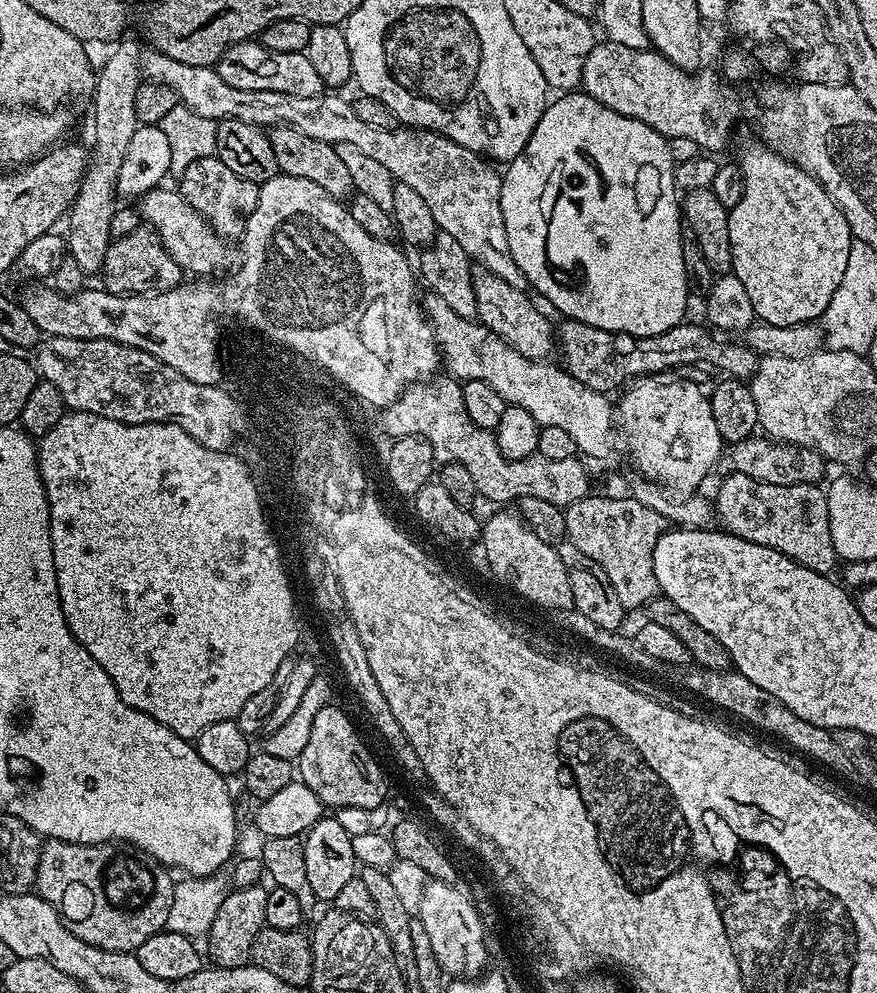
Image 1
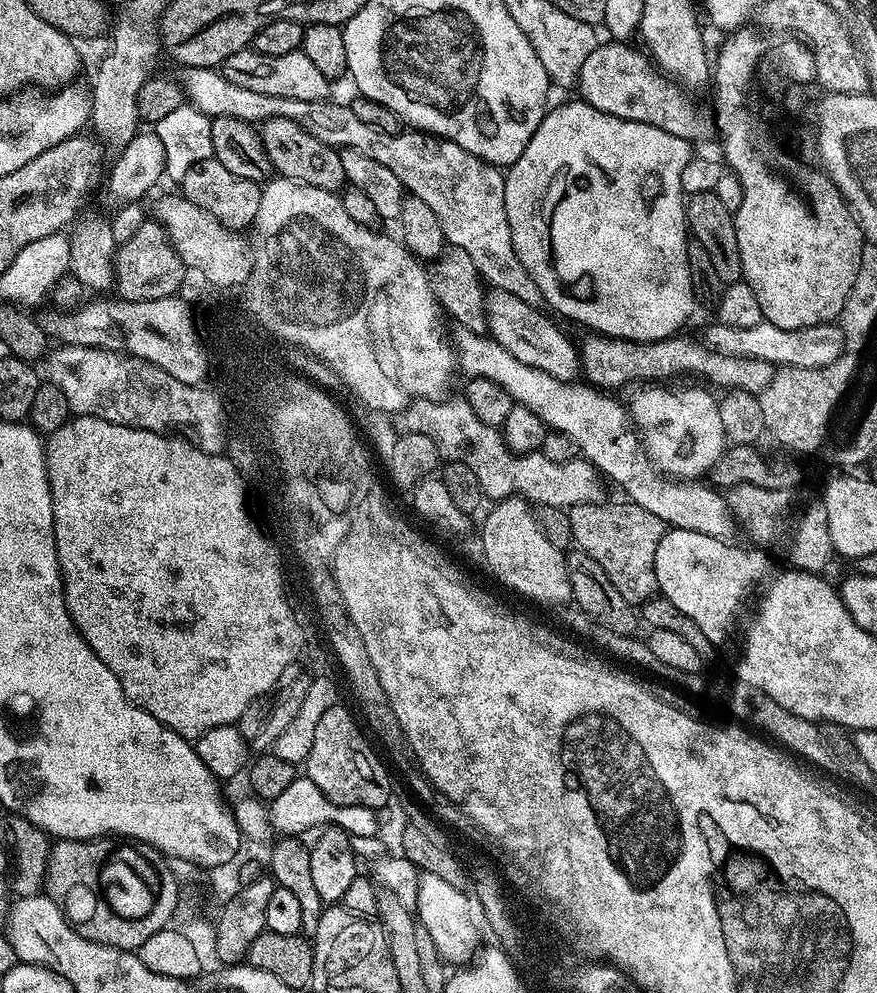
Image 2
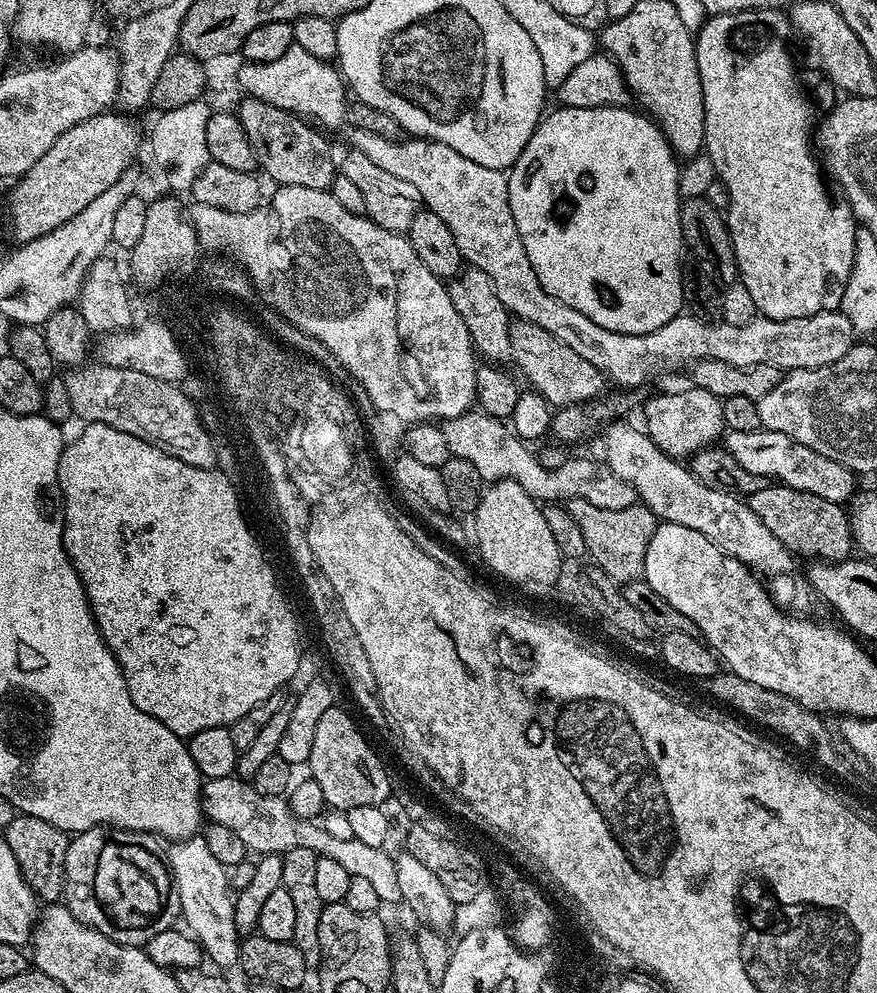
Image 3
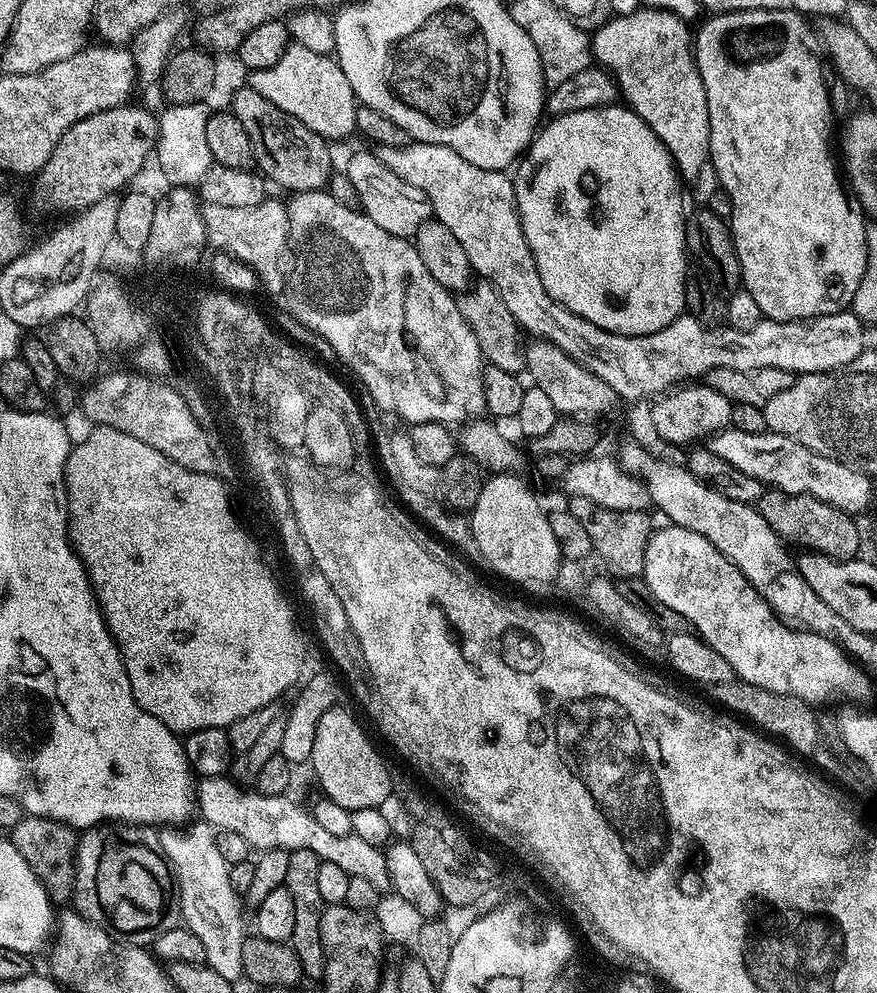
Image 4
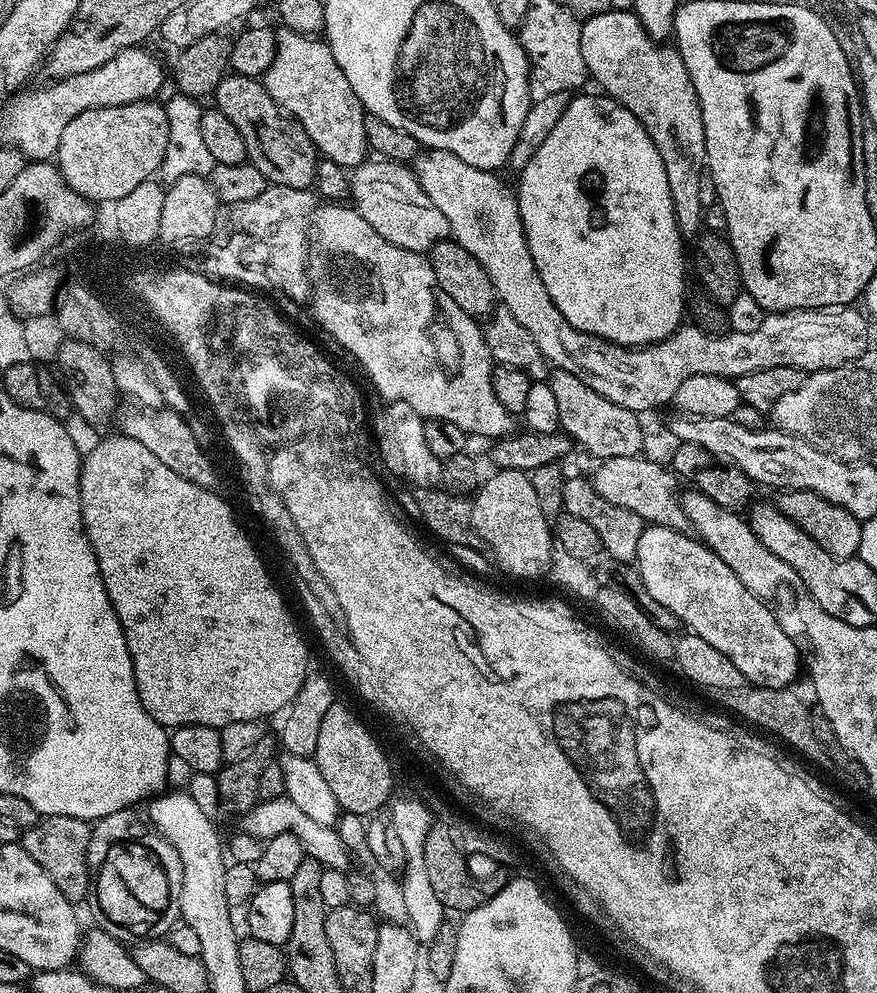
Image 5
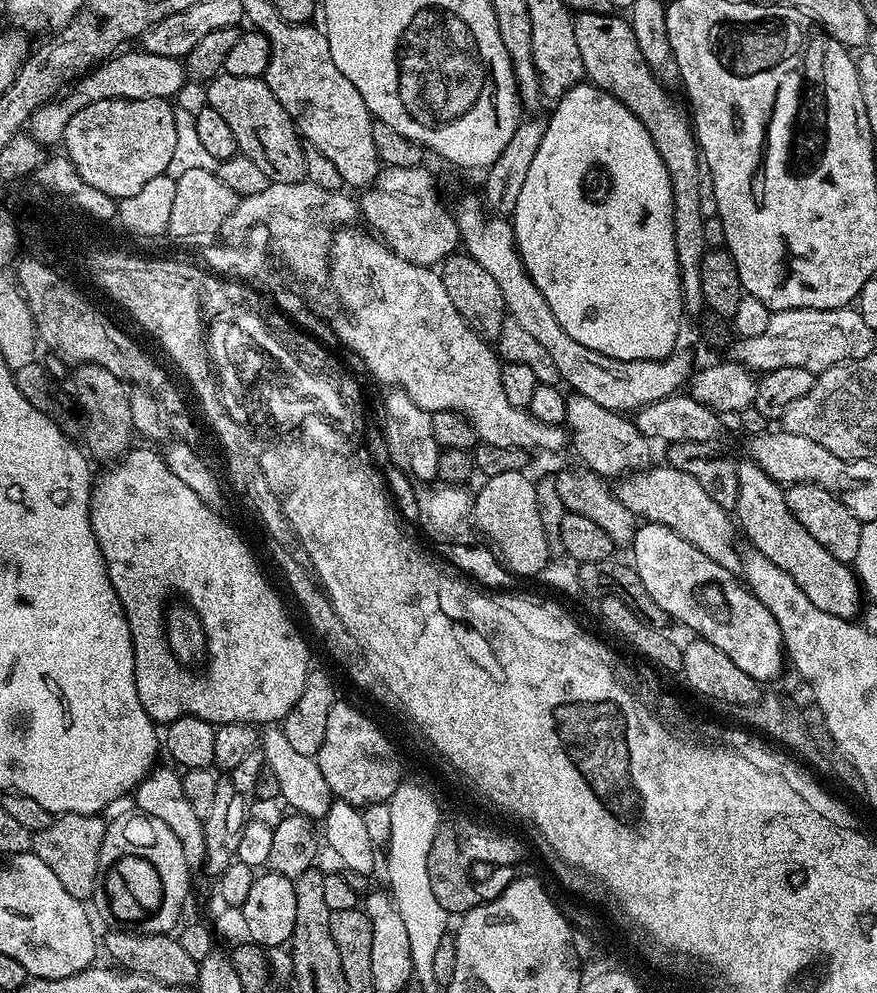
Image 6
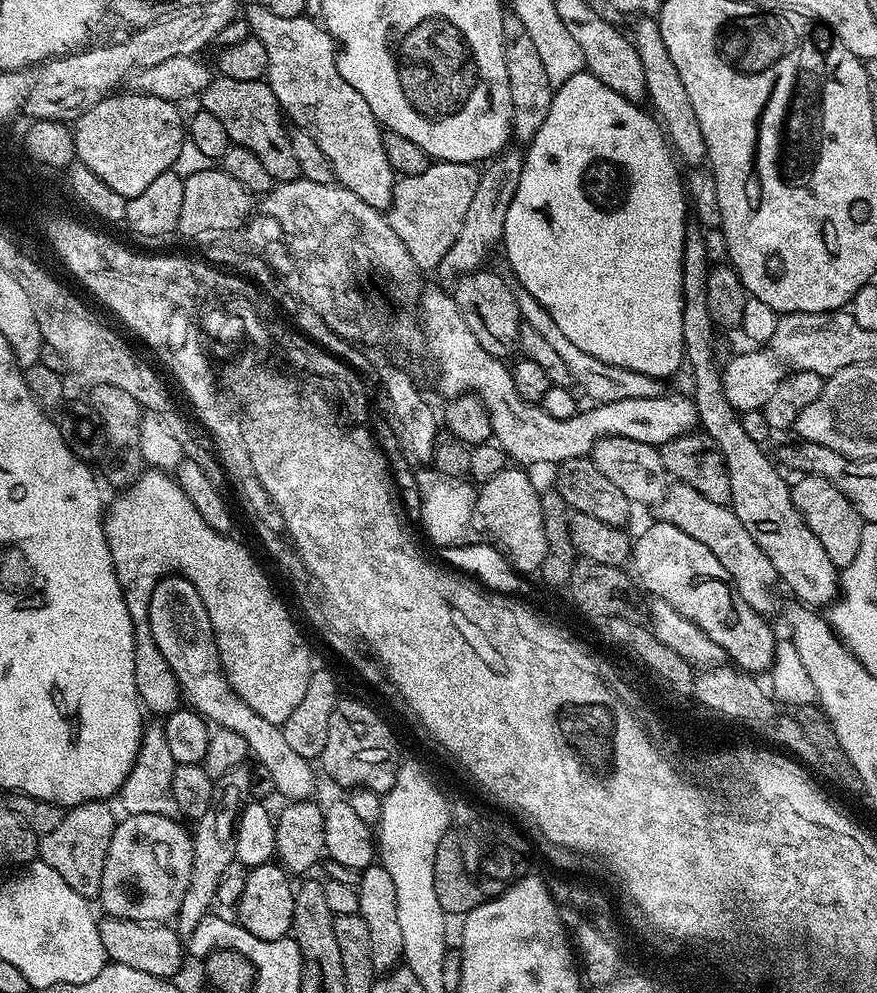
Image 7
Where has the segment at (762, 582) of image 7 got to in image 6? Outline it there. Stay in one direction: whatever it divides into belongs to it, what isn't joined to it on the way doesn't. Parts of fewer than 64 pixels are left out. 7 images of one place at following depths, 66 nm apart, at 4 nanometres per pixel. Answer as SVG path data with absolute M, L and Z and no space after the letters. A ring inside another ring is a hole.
M649 466L619 477L614 491L618 502L622 502L622 506L626 506L626 510L630 510L641 521L666 526L674 530L674 534L686 538L690 546L702 550L706 558L714 558L718 566L735 573L741 571L742 552L736 549L738 528L729 509L718 506L718 502L714 502L714 498L702 490L691 474L682 474L682 470L667 466Z

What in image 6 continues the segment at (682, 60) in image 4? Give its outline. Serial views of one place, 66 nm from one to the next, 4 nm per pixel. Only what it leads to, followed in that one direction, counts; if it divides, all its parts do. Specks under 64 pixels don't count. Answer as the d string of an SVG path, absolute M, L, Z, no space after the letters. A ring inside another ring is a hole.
M579 13L574 19L574 39L578 41L578 50L582 53L582 66L587 79L630 109L654 138L654 146L658 146L658 154L670 174L670 190L674 198L674 254L678 254L684 311L689 317L699 317L706 308L702 294L702 258L710 249L706 244L705 217L698 191L702 157L689 113L685 105L681 101L680 105L668 93L669 89L656 80L638 48L634 30L623 15Z

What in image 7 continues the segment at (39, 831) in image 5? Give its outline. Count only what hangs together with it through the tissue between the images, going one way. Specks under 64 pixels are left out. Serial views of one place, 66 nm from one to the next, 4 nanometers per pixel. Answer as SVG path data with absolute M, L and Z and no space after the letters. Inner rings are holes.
M88 800L67 809L62 823L38 840L38 856L42 863L55 870L70 890L82 894L89 902L95 901L102 890L102 866L106 866L106 850L110 850L110 838L114 838L118 823L118 816L112 813L110 805L102 800Z

